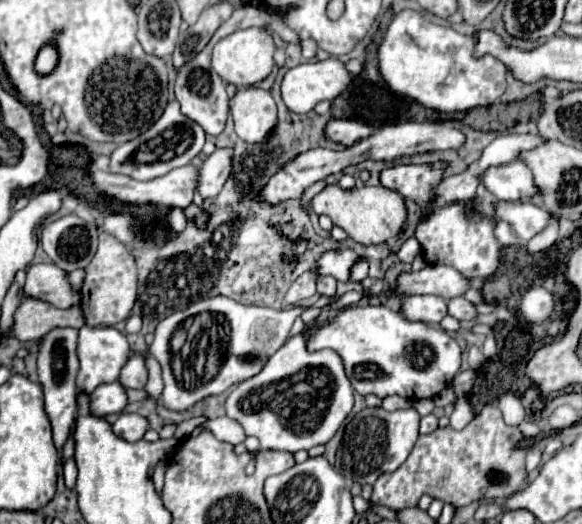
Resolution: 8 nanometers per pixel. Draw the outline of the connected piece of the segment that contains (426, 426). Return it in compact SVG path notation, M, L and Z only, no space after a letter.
M428 414L428 416L420 418L420 434L430 434L436 428L438 428L438 418L434 414Z

